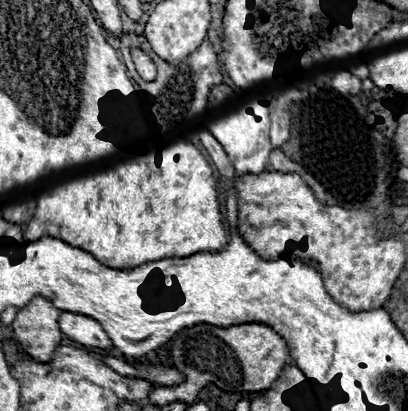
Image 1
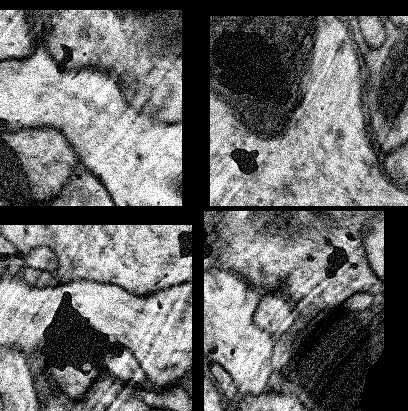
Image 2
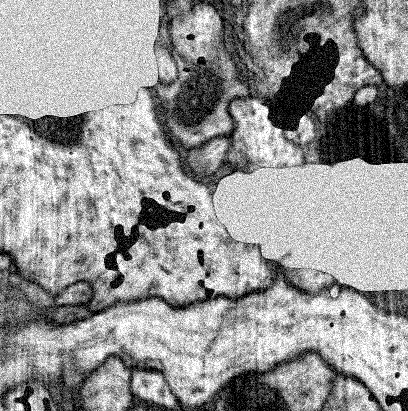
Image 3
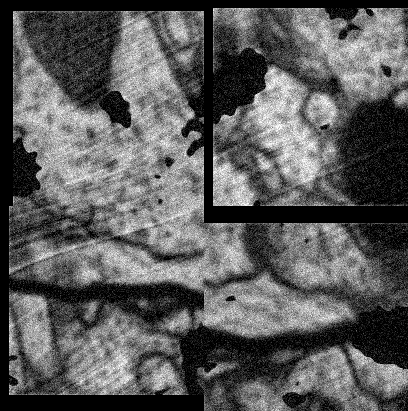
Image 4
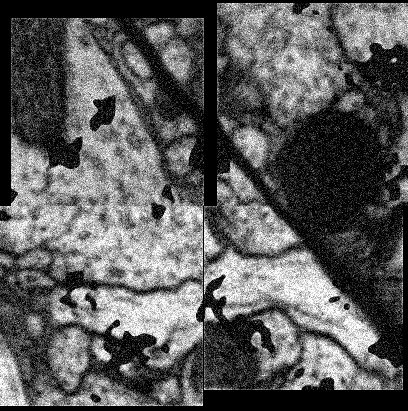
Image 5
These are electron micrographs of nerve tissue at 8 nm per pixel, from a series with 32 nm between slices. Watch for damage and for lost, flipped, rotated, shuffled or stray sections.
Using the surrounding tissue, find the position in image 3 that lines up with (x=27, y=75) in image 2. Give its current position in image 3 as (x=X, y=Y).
(x=273, y=308)

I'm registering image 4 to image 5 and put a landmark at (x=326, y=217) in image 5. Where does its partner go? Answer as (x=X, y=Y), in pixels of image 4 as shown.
(x=386, y=235)

